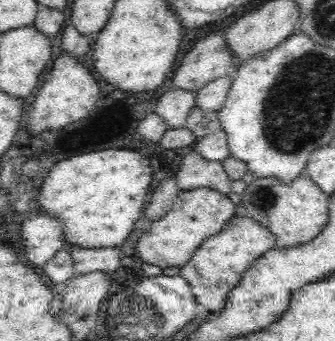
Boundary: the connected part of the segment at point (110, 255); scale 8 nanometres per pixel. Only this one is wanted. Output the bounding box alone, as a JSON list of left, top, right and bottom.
[71,247,120,274]

